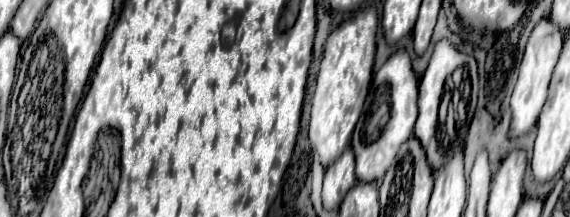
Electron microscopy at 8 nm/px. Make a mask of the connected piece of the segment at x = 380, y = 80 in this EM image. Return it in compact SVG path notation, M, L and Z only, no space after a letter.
M400 49L396 51L376 73L372 81L372 89L382 89L388 95L388 107L390 107L390 117L382 129L382 135L376 141L366 141L366 135L354 135L352 137L352 149L356 153L356 177L358 181L380 181L388 167L398 159L400 147L414 135L414 123L418 117L418 79L412 71L410 65L410 55Z

